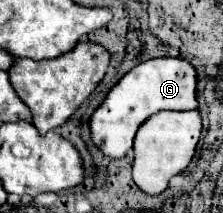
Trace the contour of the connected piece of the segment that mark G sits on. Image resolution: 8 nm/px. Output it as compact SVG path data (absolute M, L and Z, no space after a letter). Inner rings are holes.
M154 58L132 68L106 96L102 106L90 120L90 132L94 144L108 158L122 158L132 148L136 130L160 110L194 110L198 74L196 68L182 58Z

